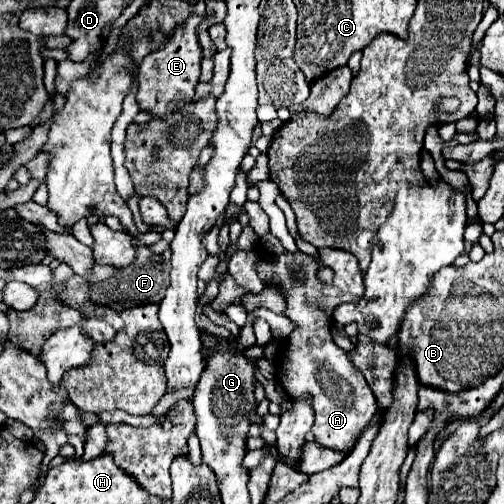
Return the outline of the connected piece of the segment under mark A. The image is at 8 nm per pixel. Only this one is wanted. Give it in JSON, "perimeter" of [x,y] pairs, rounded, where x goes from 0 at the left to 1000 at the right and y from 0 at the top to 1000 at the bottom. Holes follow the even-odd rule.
{"perimeter":[[[518,492],[510,500],[518,504],[518,520],[510,528],[518,556],[546,560],[562,571],[569,591],[565,627],[589,643],[589,655],[581,655],[569,671],[569,694],[550,702],[550,754],[565,770],[573,790],[585,790],[601,778],[621,786],[625,841],[617,857],[625,873],[645,889],[665,889],[669,897],[688,901],[748,821],[744,786],[720,754],[720,742],[696,722],[688,698],[661,679],[653,659],[661,647],[661,611],[681,599],[708,599],[720,587],[720,544],[712,520],[685,496],[633,496],[637,520],[645,528],[657,528],[665,540],[657,563],[637,563],[629,556],[629,524],[617,508],[601,500],[542,508],[522,500]],[[585,532],[593,536],[593,552],[581,548]]]}

